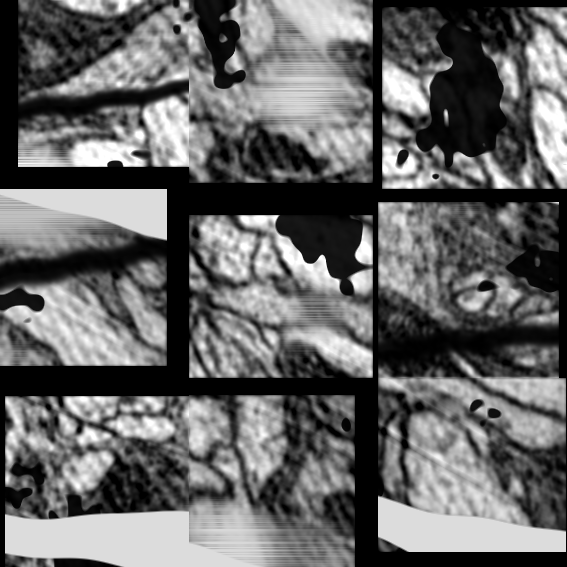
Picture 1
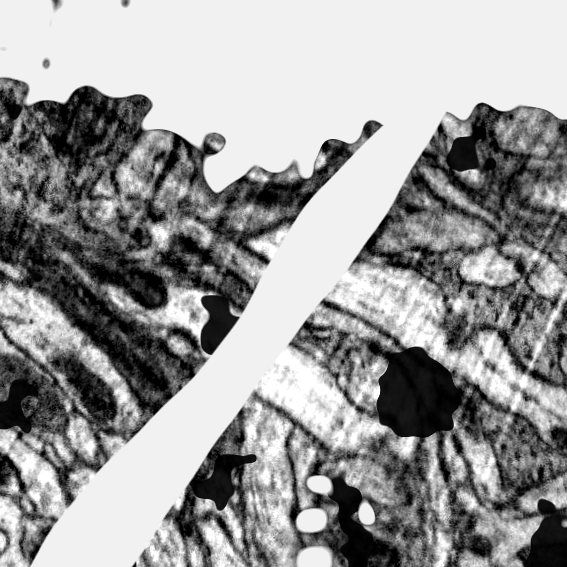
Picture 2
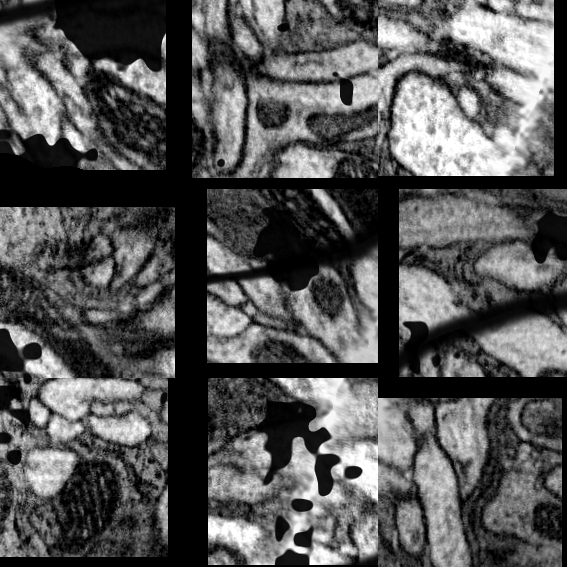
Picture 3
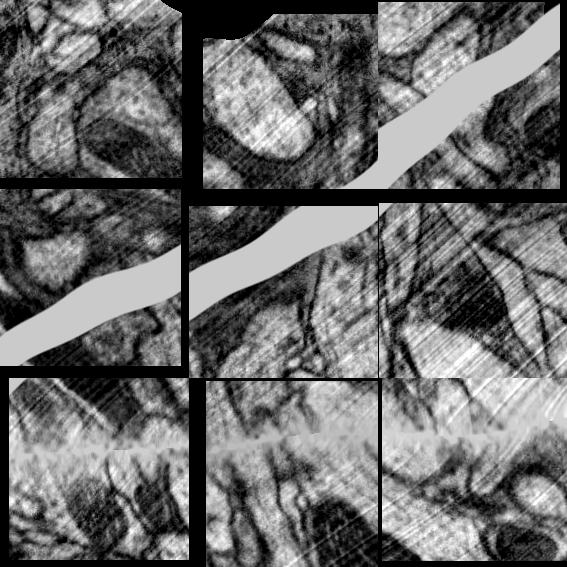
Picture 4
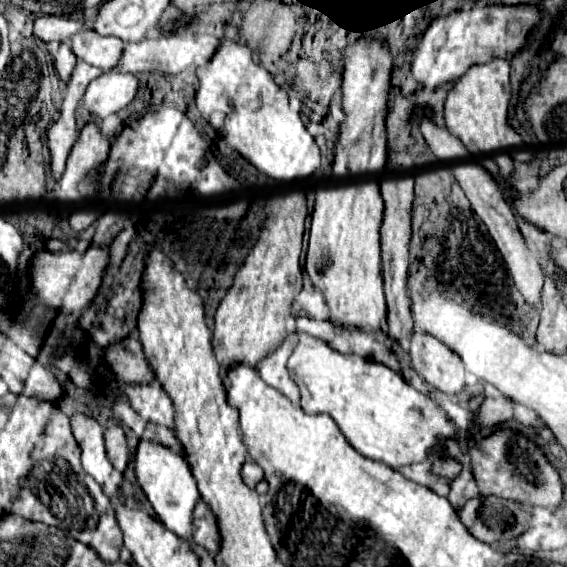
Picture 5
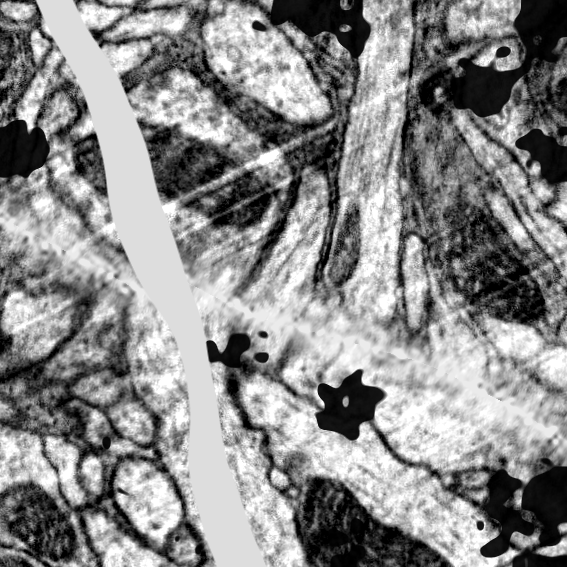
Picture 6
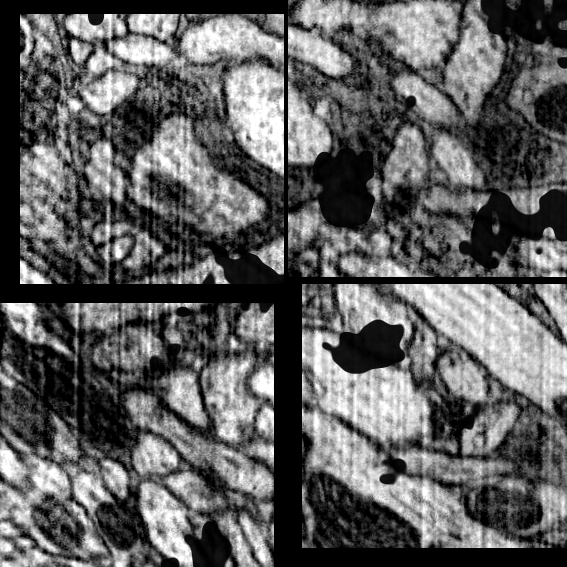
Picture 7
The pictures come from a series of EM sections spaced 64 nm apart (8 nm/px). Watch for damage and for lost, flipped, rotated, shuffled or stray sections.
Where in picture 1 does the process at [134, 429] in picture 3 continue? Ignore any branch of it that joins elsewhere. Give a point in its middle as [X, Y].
[159, 429]

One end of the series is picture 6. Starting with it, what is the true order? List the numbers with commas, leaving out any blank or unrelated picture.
6, 5, 4, 7, 1, 3, 2

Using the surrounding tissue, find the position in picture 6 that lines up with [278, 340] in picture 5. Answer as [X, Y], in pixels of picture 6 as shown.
[309, 355]

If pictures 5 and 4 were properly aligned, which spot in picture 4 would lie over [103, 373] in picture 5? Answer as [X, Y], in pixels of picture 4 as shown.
[112, 397]

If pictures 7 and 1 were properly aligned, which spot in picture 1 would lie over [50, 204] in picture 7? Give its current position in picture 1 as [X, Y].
[402, 253]

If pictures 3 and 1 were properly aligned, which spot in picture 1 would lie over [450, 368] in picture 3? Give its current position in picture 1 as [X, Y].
[239, 16]

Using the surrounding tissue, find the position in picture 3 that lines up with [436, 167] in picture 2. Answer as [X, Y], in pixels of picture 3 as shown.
[417, 552]

